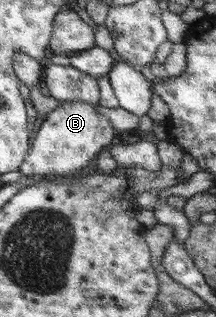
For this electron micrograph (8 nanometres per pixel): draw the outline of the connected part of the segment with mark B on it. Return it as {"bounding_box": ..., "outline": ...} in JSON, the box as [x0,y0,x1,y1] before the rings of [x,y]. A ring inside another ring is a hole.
{"bounding_box":[19,101,114,178],"outline":[[[79,101],[61,102],[39,121],[33,148],[30,148],[29,155],[19,168],[22,174],[37,178],[73,178],[91,170],[90,162],[94,160],[94,156],[102,155],[114,138],[114,128],[110,126],[106,116],[96,111],[95,106]]]}

